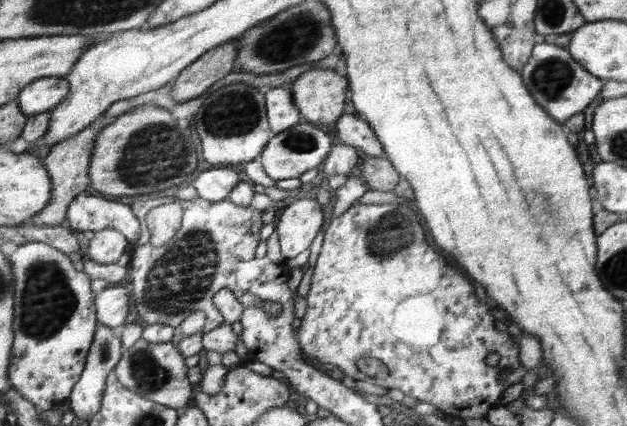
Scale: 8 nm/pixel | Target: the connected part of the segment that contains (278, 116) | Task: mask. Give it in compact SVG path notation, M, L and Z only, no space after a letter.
M282 86L273 88L265 95L267 101L268 124L273 135L287 131L299 123L300 110L293 103L291 93Z

